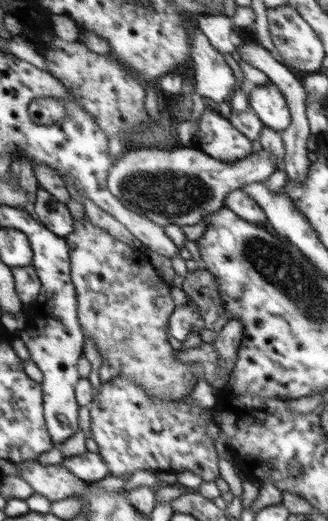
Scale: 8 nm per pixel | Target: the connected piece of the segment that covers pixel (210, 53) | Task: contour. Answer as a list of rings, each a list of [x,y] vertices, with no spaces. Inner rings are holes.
[[[200,28],[192,31],[193,64],[190,68],[194,91],[205,99],[231,102],[235,76],[219,51],[216,51]]]

